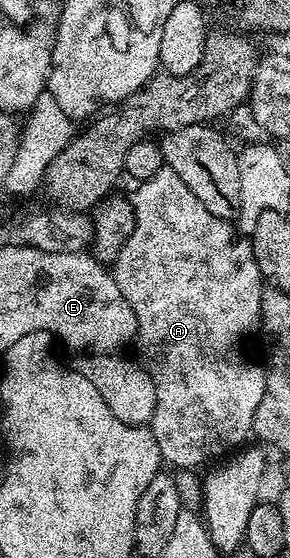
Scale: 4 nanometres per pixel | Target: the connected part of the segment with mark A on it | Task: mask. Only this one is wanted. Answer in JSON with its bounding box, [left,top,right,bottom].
[113,167,267,471]

